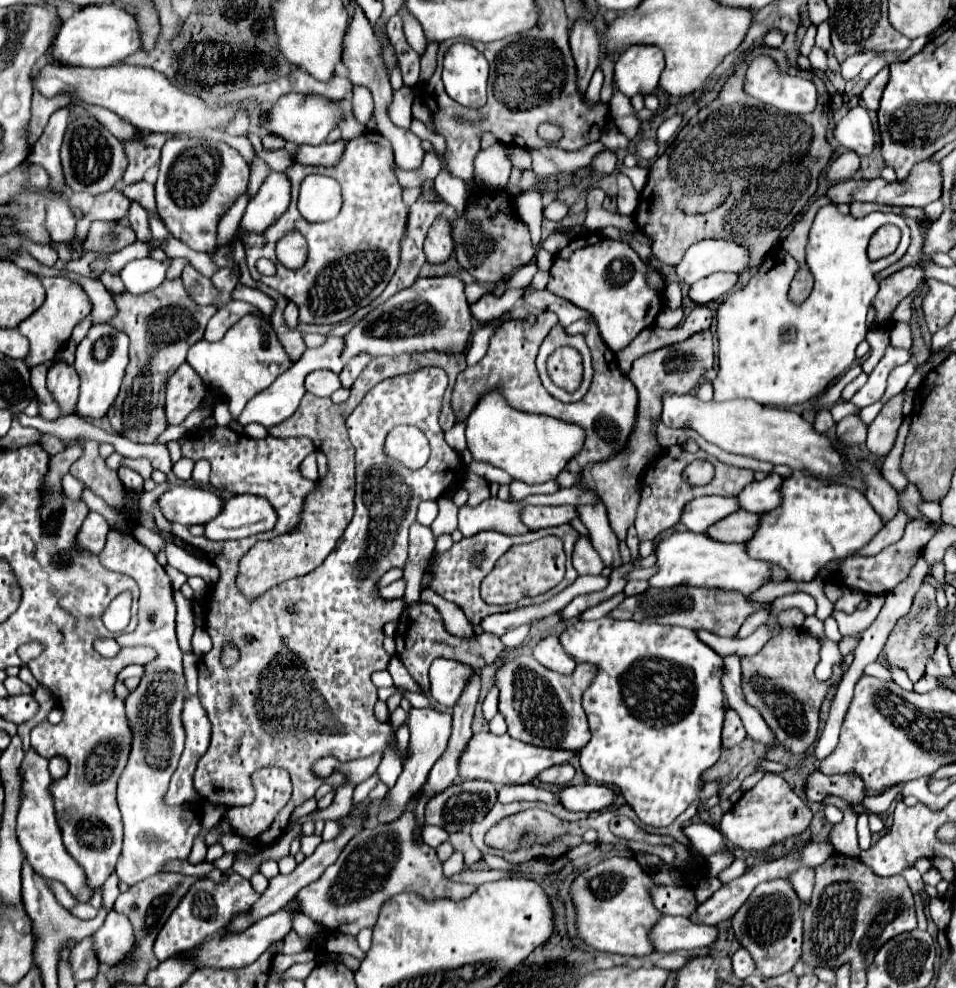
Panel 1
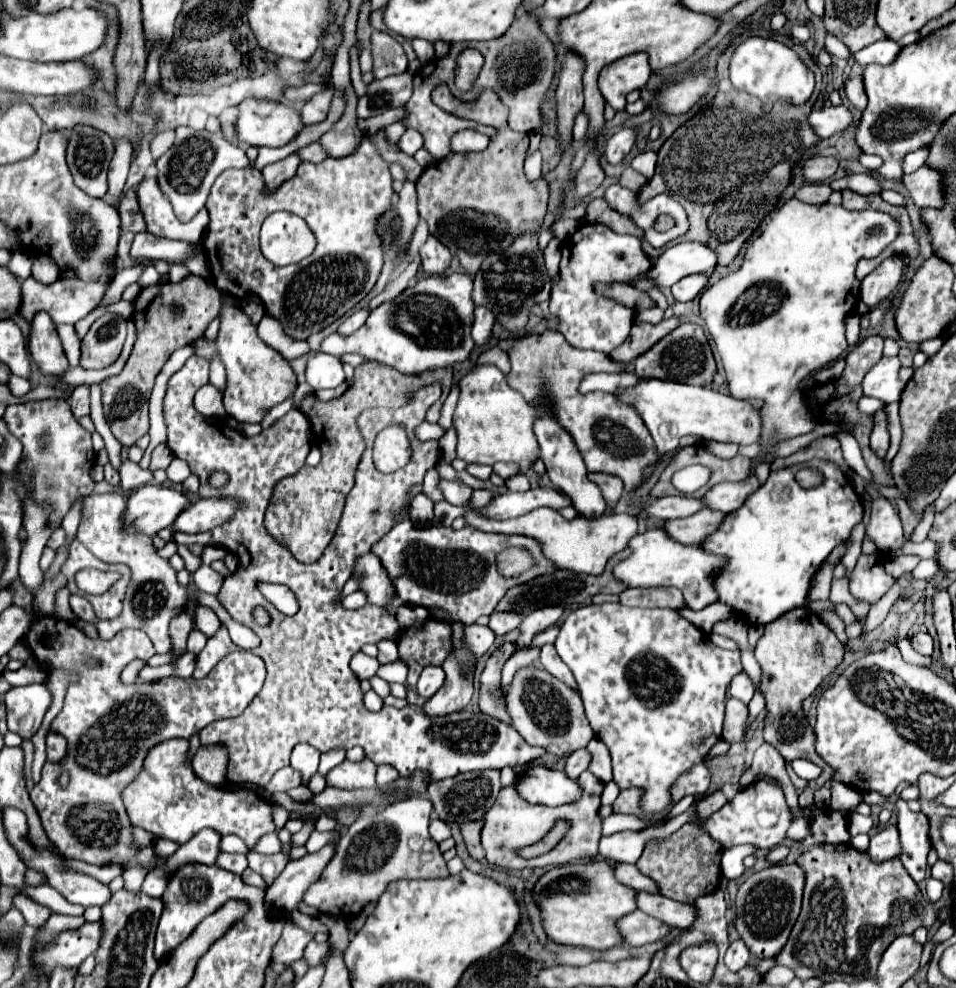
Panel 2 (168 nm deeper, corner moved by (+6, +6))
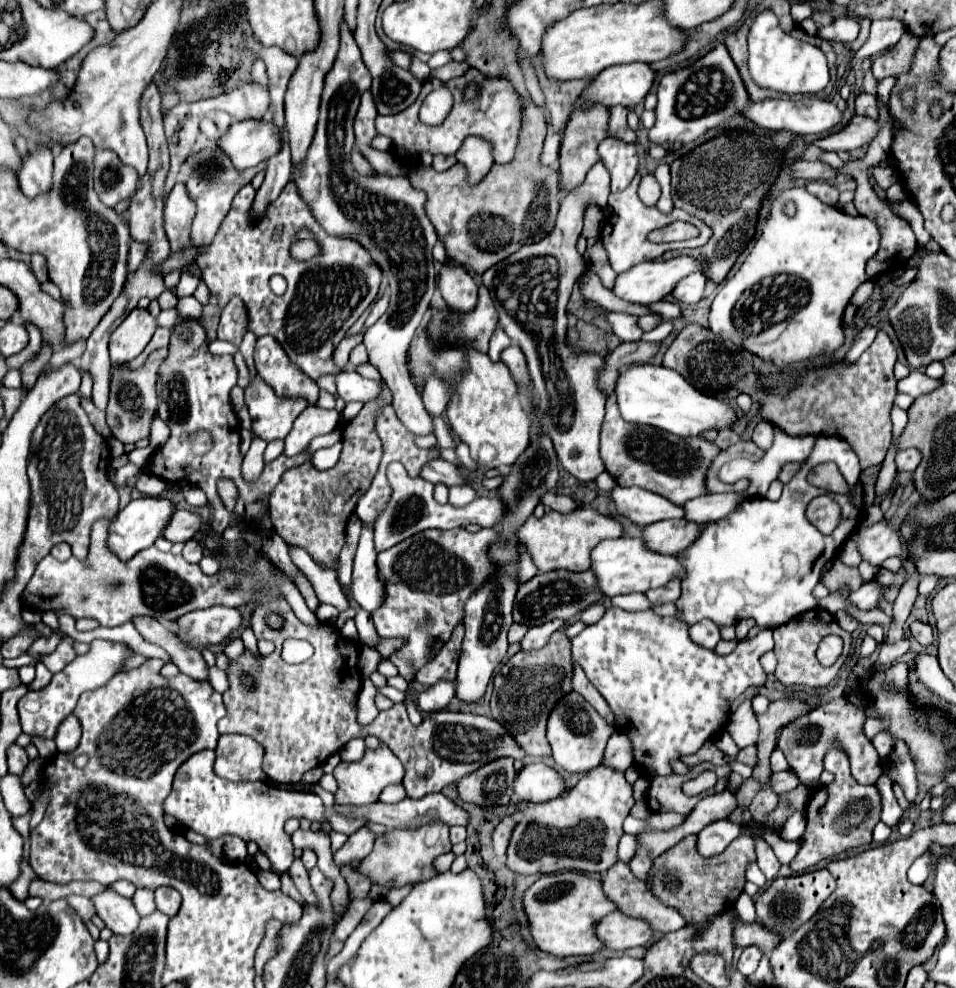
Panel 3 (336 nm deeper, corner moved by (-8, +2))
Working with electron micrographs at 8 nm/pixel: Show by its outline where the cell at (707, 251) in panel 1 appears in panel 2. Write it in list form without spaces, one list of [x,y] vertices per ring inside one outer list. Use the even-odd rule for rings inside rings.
[[[682,241],[672,247],[668,247],[658,259],[656,265],[650,267],[642,277],[636,277],[636,281],[630,285],[640,291],[650,291],[654,287],[672,287],[686,275],[694,273],[706,273],[716,267],[716,253],[696,241]]]

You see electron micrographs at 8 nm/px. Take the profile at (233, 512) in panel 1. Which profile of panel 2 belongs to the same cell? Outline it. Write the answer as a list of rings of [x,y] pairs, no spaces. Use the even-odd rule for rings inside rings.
[[[200,499],[192,505],[188,505],[174,521],[172,531],[184,531],[184,533],[202,533],[208,529],[214,529],[228,521],[234,515],[236,501],[234,499]]]

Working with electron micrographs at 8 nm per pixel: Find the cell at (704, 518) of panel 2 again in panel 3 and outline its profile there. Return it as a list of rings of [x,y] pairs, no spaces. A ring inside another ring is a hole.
[[[670,519],[652,523],[644,529],[644,541],[652,545],[652,549],[666,555],[680,555],[686,551],[704,531],[706,525],[698,525],[686,519]]]

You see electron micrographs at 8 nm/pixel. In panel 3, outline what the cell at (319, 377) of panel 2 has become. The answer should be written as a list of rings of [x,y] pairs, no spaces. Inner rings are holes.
[[[344,369],[336,375],[336,387],[338,395],[348,401],[370,401],[376,399],[380,393],[380,381],[370,381],[358,375],[354,369]]]

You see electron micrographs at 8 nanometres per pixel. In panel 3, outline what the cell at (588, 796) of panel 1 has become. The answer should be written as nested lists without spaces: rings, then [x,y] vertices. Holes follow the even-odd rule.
[[[530,763],[516,775],[514,793],[522,801],[544,803],[562,797],[566,793],[566,783],[564,777],[552,767],[544,763]]]

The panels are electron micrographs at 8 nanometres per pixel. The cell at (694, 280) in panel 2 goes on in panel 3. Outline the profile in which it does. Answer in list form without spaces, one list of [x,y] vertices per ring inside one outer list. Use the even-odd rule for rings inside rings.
[[[694,273],[694,277],[688,277],[684,281],[680,281],[680,285],[676,285],[676,289],[672,291],[672,295],[686,305],[696,305],[702,301],[704,297],[704,289],[706,289],[706,277],[702,273]]]

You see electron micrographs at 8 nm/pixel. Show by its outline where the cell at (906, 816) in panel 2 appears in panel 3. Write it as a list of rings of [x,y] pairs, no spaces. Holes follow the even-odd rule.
[[[924,851],[924,853],[910,865],[910,869],[908,869],[908,879],[910,879],[910,883],[922,885],[922,883],[928,879],[930,871],[932,871],[932,863],[934,863],[934,855],[932,855],[930,851]]]

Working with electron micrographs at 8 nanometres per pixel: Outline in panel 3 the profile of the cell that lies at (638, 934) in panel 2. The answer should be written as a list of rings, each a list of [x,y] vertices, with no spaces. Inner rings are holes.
[[[622,911],[604,917],[604,921],[600,921],[596,929],[602,941],[608,945],[608,949],[620,949],[620,951],[646,945],[656,935],[656,931],[648,925],[648,921],[628,917]]]

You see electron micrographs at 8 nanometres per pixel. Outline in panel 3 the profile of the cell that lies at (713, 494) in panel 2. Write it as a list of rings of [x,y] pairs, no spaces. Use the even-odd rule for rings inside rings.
[[[718,493],[718,495],[702,495],[692,501],[684,503],[684,509],[688,513],[688,521],[694,523],[714,523],[724,519],[732,509],[736,509],[746,497],[740,493]]]

